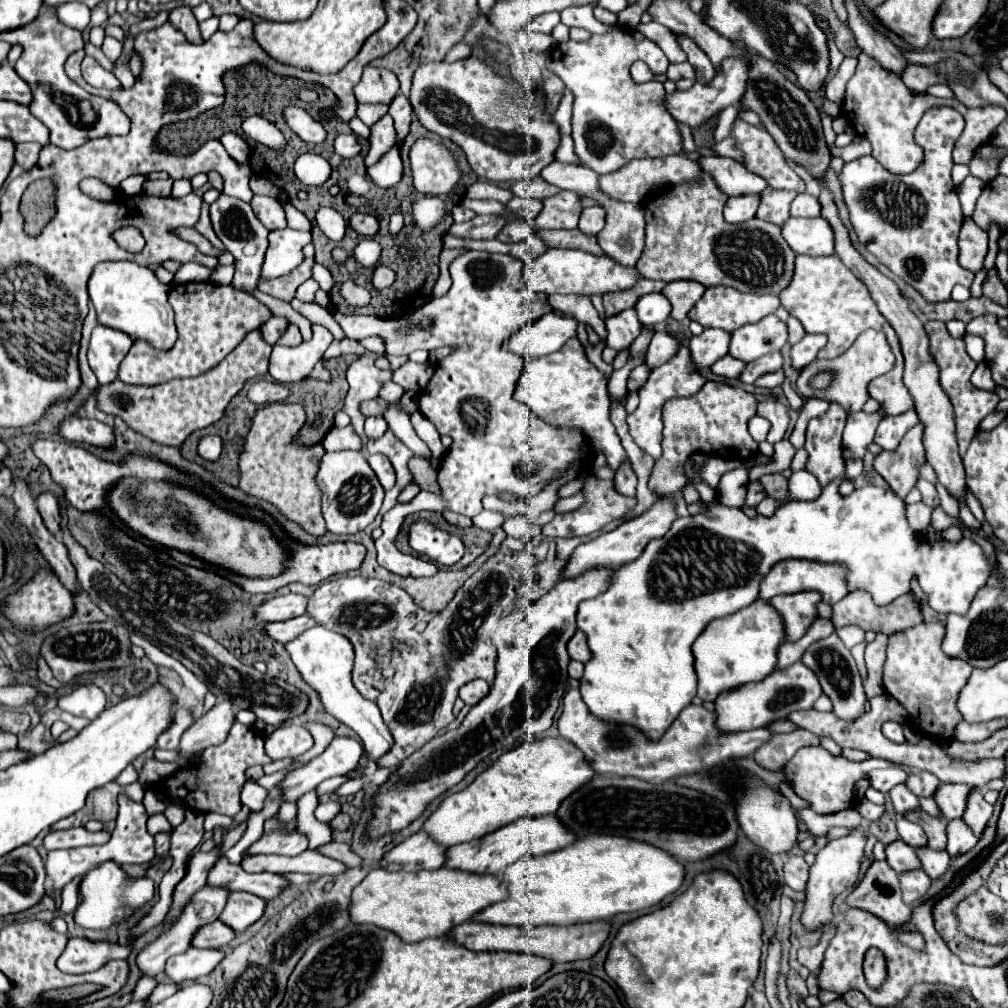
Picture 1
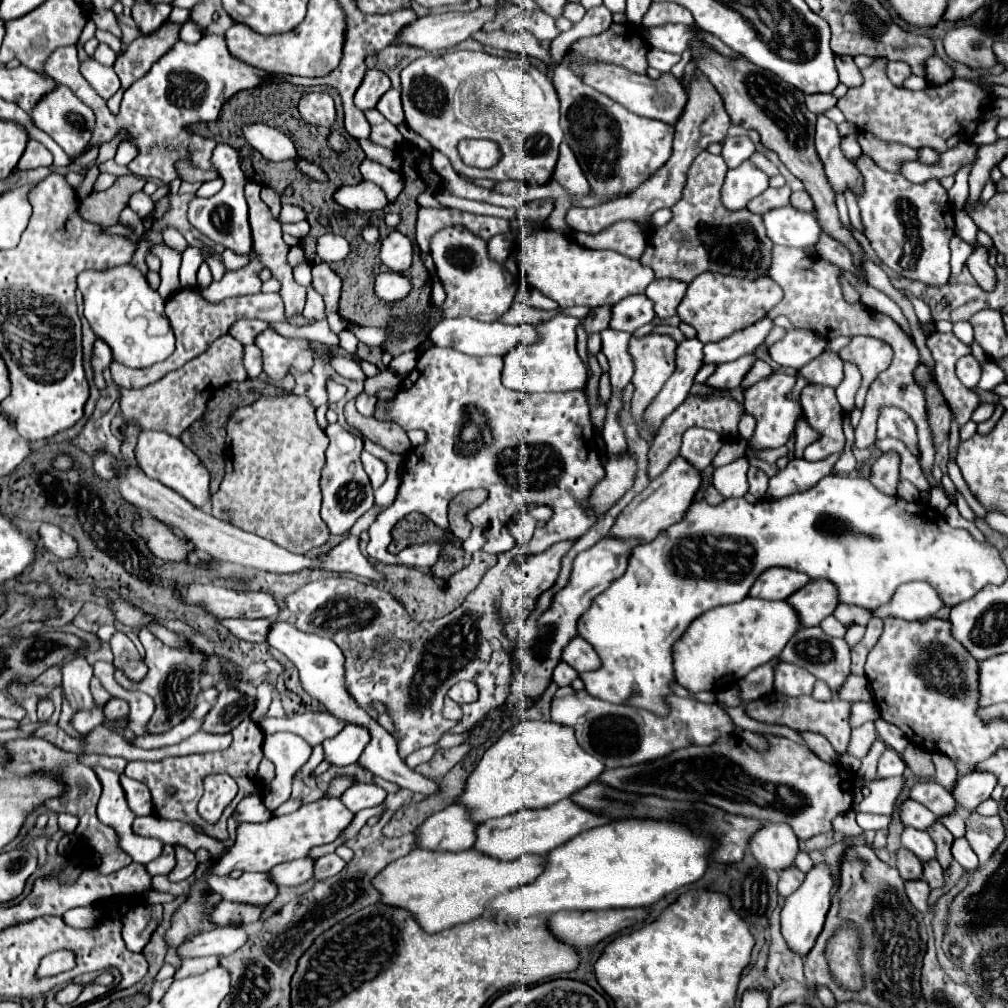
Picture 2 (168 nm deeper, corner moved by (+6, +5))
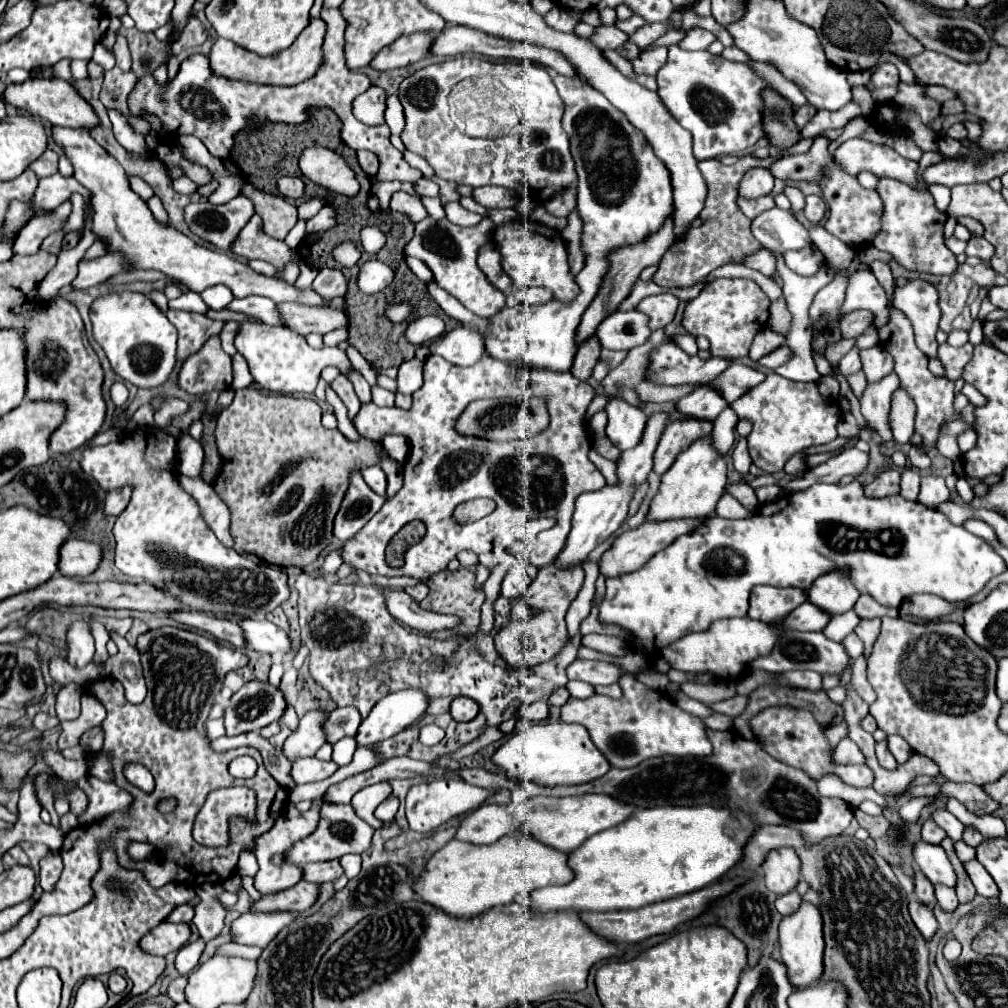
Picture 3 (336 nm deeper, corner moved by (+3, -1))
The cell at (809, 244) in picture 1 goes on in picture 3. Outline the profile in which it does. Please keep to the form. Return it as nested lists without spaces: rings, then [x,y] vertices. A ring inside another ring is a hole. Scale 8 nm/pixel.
[[[780,208],[756,216],[756,220],[752,220],[752,234],[764,248],[780,254],[812,244],[808,230],[796,220],[796,216],[790,210]]]

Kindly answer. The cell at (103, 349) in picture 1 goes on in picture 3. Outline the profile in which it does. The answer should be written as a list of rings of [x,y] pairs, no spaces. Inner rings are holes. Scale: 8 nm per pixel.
[[[112,386],[110,396],[112,396],[112,402],[116,406],[124,406],[128,400],[128,390],[126,390],[126,386]]]

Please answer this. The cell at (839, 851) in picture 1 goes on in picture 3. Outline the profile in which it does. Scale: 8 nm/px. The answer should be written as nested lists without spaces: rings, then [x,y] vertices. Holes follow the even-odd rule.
[[[802,902],[800,908],[780,922],[780,954],[788,968],[788,978],[794,986],[808,986],[818,982],[822,968],[822,952],[824,952],[824,936],[822,936],[822,914],[820,908],[812,902]]]

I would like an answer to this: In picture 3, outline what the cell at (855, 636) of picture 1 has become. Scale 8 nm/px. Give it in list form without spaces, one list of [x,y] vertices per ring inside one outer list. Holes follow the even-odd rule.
[[[760,584],[752,590],[748,616],[754,620],[776,620],[792,612],[806,600],[806,592],[800,588],[778,588],[770,584]]]

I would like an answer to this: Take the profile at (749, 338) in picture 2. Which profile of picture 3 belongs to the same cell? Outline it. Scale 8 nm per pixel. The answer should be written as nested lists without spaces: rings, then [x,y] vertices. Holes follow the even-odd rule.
[[[674,342],[658,346],[650,354],[652,362],[646,370],[646,378],[662,384],[662,386],[676,386],[676,384],[692,384],[692,382],[712,382],[720,376],[732,360],[728,358],[708,358],[702,360],[698,356],[688,356],[680,346]]]

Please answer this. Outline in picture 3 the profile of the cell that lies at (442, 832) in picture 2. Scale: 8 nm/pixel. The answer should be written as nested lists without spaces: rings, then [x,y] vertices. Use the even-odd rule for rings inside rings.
[[[482,804],[460,820],[454,838],[478,846],[492,844],[508,832],[508,824],[512,824],[512,816],[508,814],[506,806]]]

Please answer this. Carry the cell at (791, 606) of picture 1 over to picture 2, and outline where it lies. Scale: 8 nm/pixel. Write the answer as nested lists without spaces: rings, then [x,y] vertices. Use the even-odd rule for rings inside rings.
[[[815,578],[809,580],[809,584],[797,590],[791,598],[787,598],[787,602],[799,612],[803,626],[817,626],[823,618],[835,612],[841,600],[833,582]]]

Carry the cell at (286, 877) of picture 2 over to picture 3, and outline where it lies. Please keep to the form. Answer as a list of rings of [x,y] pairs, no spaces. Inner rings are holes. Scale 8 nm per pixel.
[[[328,860],[328,862],[314,862],[314,864],[304,864],[302,866],[304,872],[304,880],[312,882],[312,884],[324,884],[324,882],[334,882],[336,878],[340,878],[344,874],[342,866],[338,864],[338,860]]]

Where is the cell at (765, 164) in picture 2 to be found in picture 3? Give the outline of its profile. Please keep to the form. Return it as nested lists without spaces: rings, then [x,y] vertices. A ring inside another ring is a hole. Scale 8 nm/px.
[[[786,186],[786,188],[784,188],[784,194],[786,194],[788,200],[792,202],[792,210],[802,210],[802,208],[804,208],[804,194],[802,194],[798,188]]]

